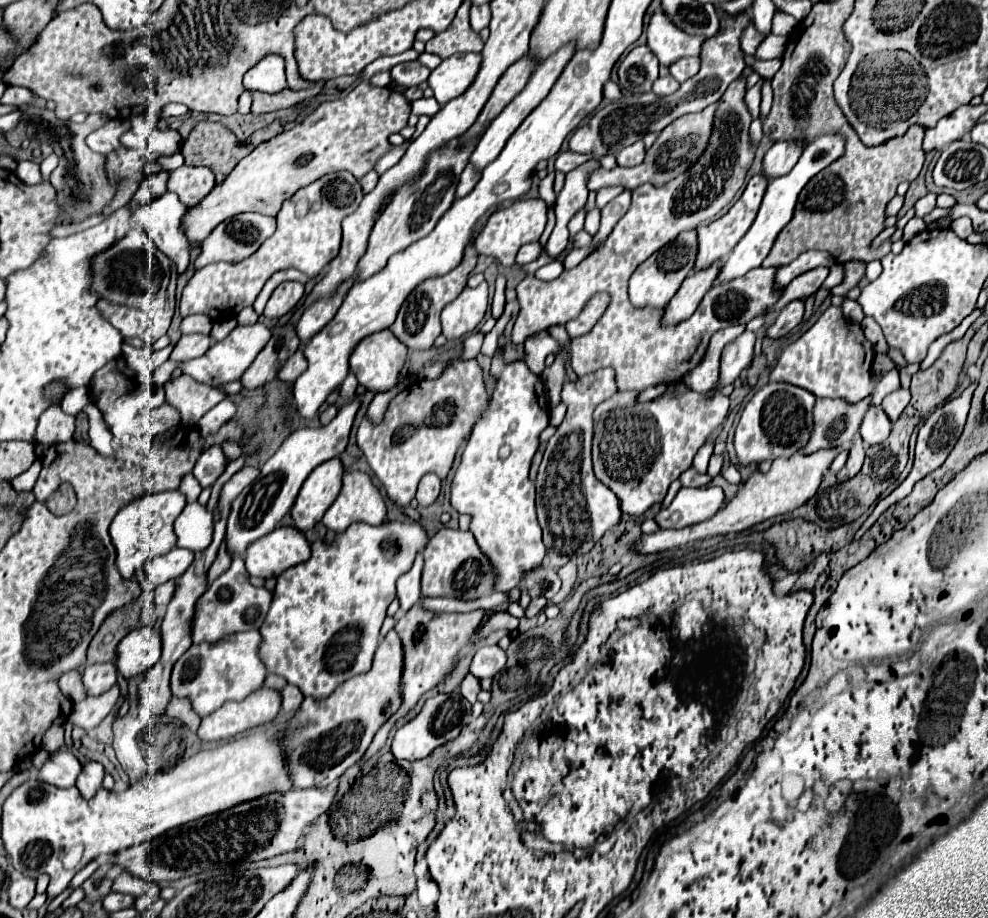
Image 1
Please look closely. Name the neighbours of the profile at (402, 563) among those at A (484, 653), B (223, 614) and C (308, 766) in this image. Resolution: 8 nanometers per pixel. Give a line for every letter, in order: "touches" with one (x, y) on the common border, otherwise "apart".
A: apart
B: touches (267, 612)
C: touches (348, 678)

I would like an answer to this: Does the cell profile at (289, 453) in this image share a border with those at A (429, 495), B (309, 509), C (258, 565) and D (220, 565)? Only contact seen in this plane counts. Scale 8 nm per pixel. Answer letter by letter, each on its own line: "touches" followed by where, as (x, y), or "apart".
A: apart
B: touches (306, 478)
C: touches (259, 538)
D: touches (227, 547)

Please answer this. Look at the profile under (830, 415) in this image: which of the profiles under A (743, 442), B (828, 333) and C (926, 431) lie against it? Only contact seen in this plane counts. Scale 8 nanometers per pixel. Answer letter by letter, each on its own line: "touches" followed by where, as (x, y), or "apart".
A: touches (813, 426)
B: touches (845, 400)
C: apart

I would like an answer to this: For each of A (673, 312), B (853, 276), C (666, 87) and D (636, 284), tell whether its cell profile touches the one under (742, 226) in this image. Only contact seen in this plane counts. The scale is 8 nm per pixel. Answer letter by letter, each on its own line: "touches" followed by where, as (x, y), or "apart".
A: touches (710, 265)
B: apart
C: apart
D: touches (697, 248)

